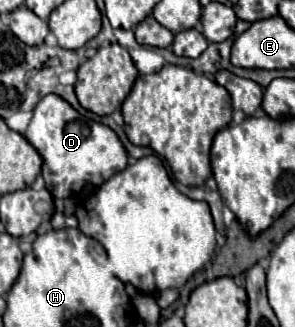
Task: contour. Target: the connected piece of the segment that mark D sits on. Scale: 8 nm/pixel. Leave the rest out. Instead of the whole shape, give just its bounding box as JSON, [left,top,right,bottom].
[24,94,128,198]

